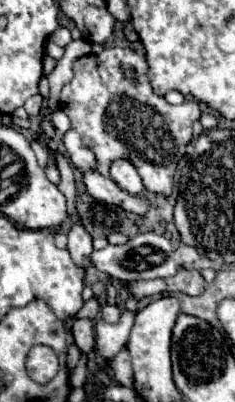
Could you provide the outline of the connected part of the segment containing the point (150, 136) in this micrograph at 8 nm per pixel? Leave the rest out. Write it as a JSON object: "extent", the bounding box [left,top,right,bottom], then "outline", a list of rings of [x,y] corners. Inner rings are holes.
{"extent":[60,47,202,193],"outline":[[[112,47],[100,55],[84,55],[74,61],[74,77],[64,85],[60,95],[60,109],[70,117],[84,145],[96,155],[98,171],[108,175],[116,159],[128,159],[140,173],[144,187],[150,193],[172,193],[172,177],[178,161],[192,141],[192,125],[200,119],[202,111],[196,99],[182,105],[170,105],[164,97],[156,95],[146,79],[146,57],[138,51]],[[122,65],[136,69],[136,81],[122,75]],[[110,105],[114,107],[110,109]]]}

